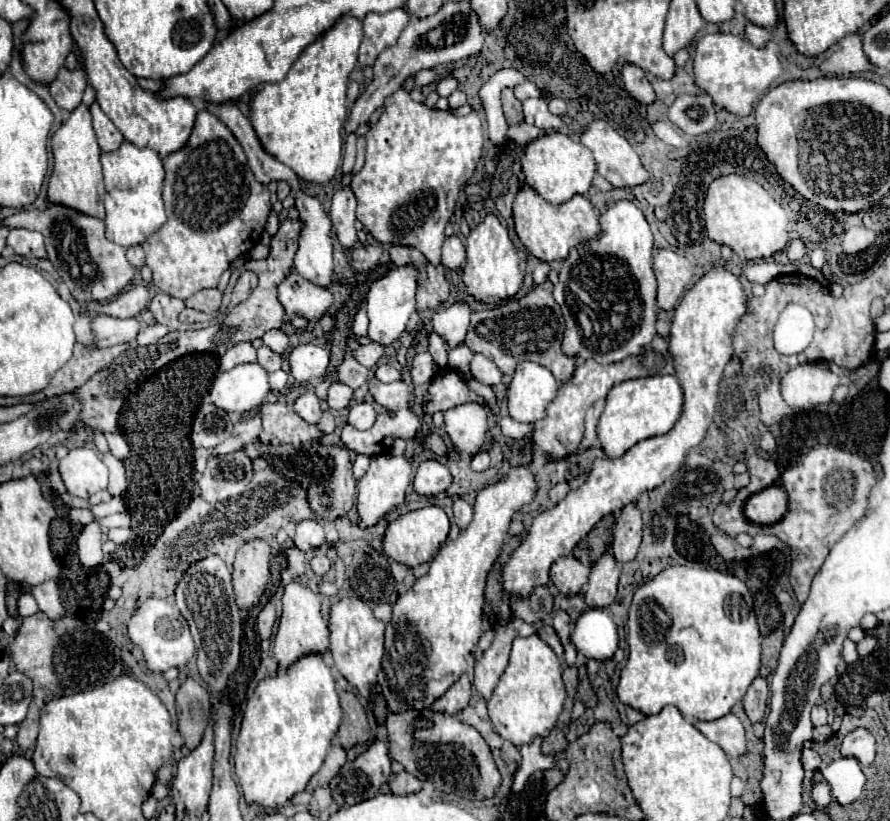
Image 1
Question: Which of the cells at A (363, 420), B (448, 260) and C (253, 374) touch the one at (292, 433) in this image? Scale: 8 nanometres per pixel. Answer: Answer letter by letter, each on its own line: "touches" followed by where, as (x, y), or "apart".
A: apart
B: apart
C: touches (254, 408)

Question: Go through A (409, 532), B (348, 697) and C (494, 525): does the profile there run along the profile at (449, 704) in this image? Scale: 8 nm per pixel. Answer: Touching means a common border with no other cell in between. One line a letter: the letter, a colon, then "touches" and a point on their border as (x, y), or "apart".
A: apart
B: apart
C: touches (449, 689)

